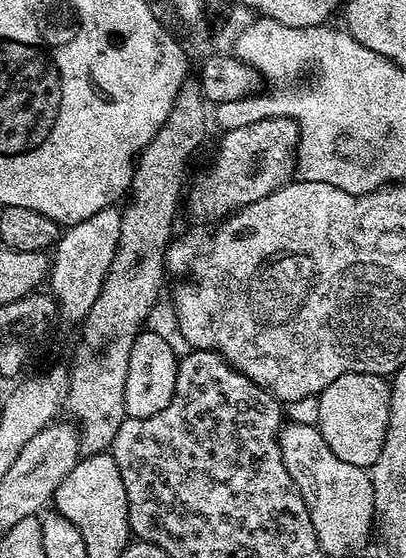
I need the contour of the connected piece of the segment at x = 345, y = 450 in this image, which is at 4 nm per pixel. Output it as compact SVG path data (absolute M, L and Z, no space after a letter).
M344 373L344 377L336 377L317 398L317 429L324 441L328 441L328 449L332 449L340 461L348 461L348 465L373 467L376 457L380 457L380 449L384 449L384 433L388 433L389 382L380 375Z

